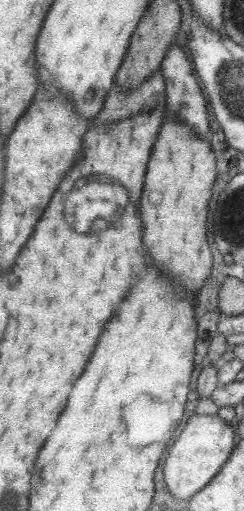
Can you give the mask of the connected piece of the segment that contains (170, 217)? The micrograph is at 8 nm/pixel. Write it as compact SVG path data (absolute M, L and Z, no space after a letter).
M174 45L168 52L161 67L167 85L166 117L160 130L159 138L153 147L149 161L147 182L143 189L141 202L144 211L144 241L150 247L154 259L160 263L160 269L176 279L178 283L191 294L197 295L205 286L207 277L213 272L214 255L208 243L208 205L212 201L212 191L218 179L218 159L213 143L210 140L211 121L209 118L209 103L204 99L202 87L198 83L195 67L188 59L186 51Z

